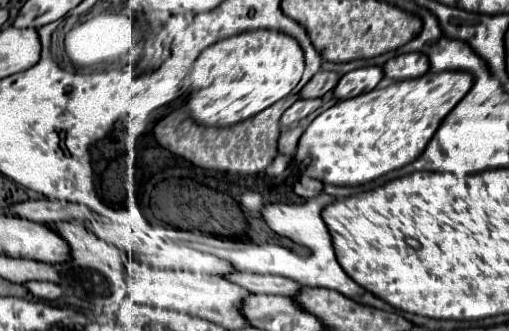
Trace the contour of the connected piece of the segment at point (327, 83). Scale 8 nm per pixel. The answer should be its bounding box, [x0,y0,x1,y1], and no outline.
[301,71,339,99]

